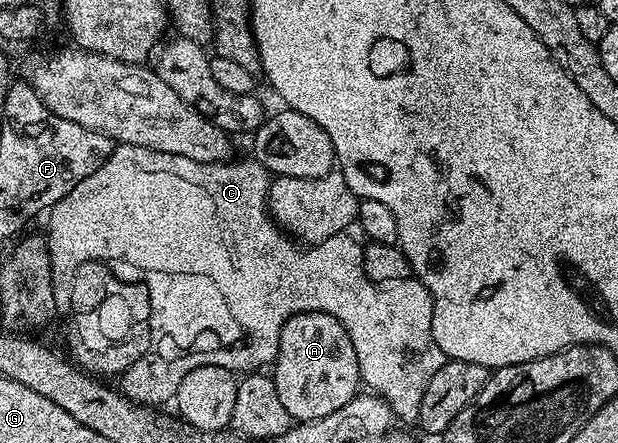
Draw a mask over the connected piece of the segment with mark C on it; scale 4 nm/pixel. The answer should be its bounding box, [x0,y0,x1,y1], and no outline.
[46,144,446,426]

